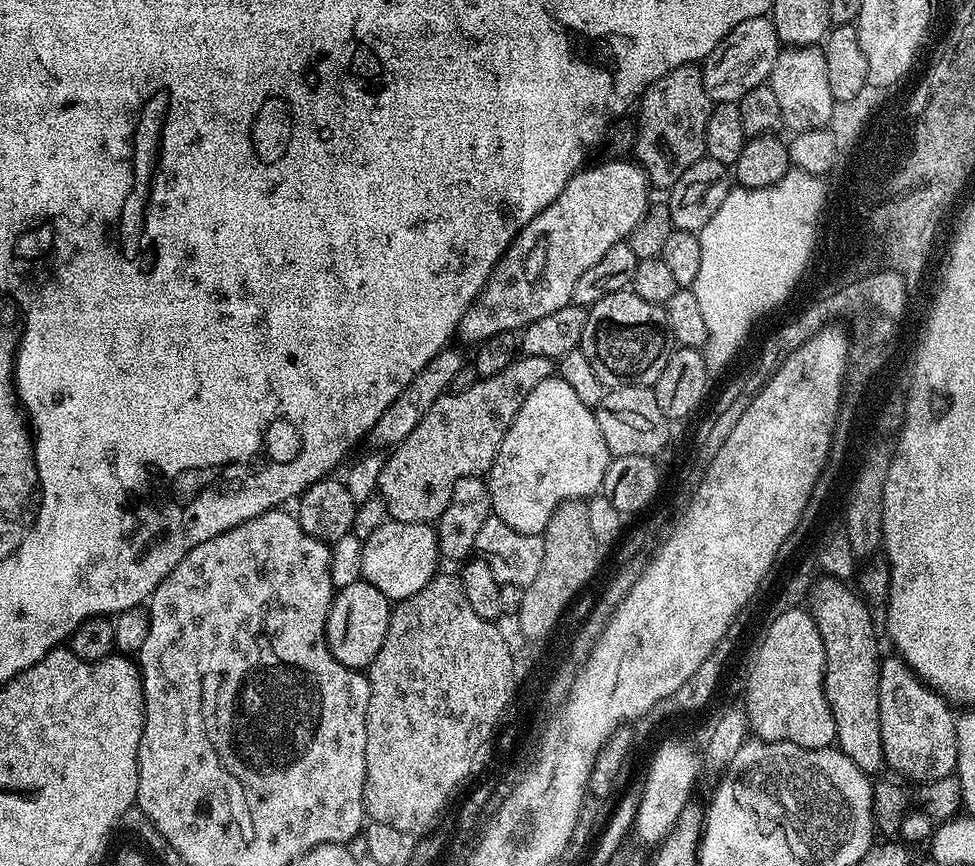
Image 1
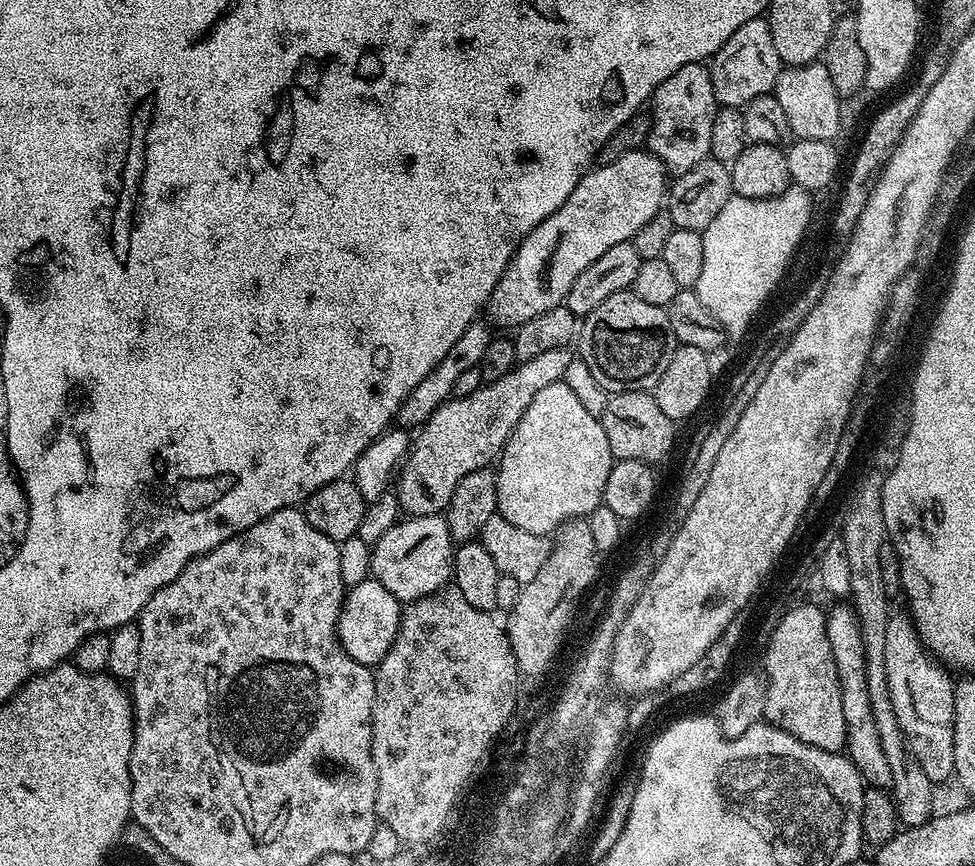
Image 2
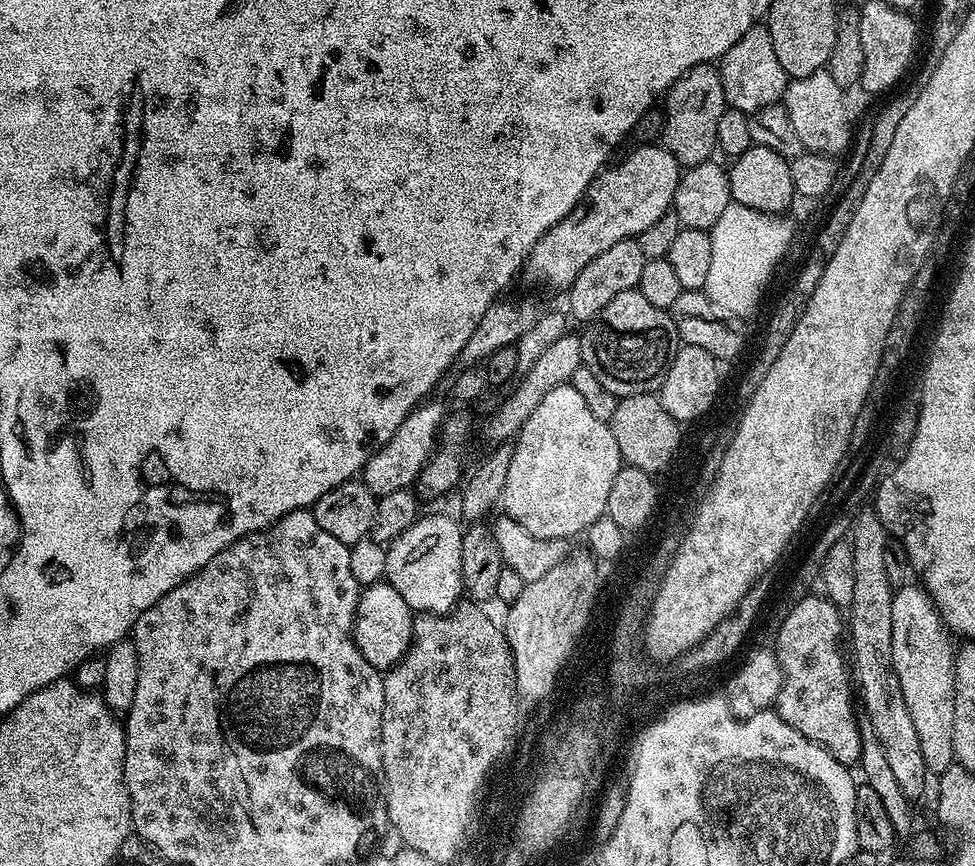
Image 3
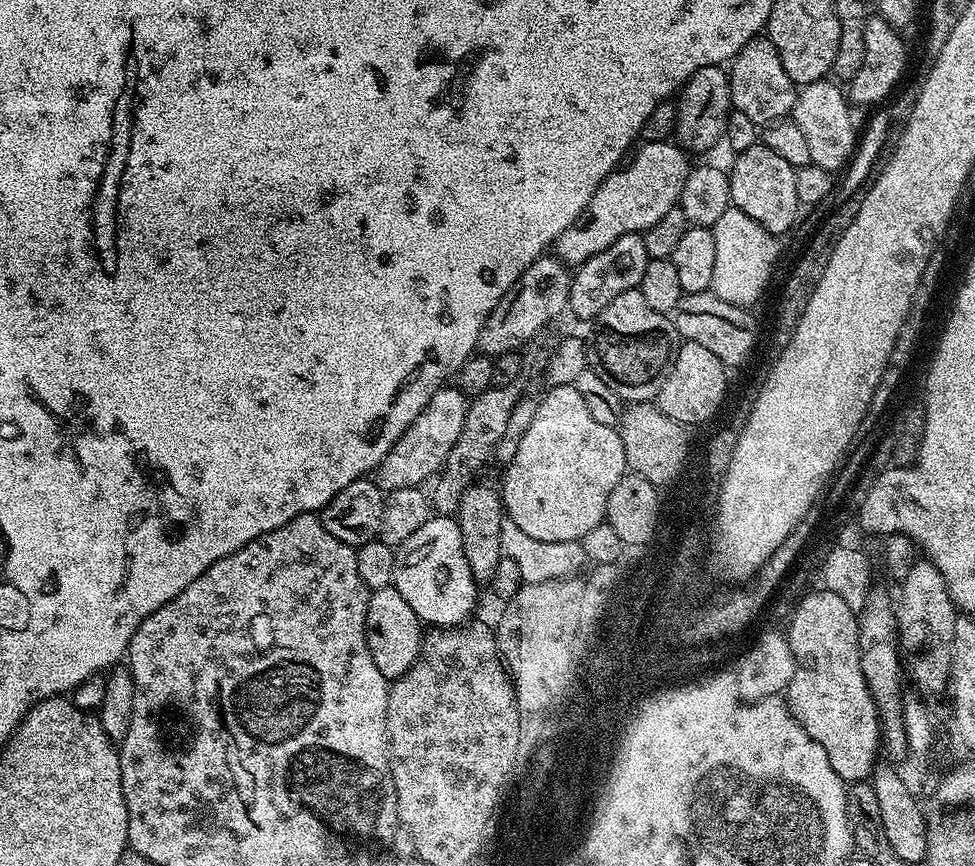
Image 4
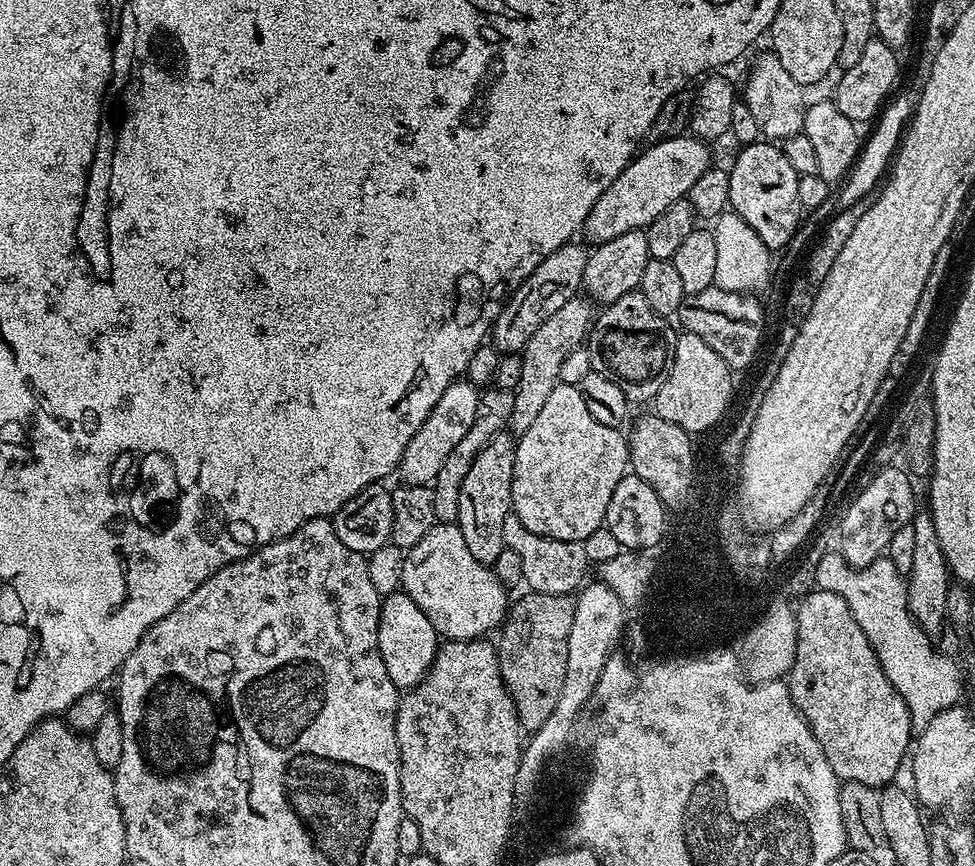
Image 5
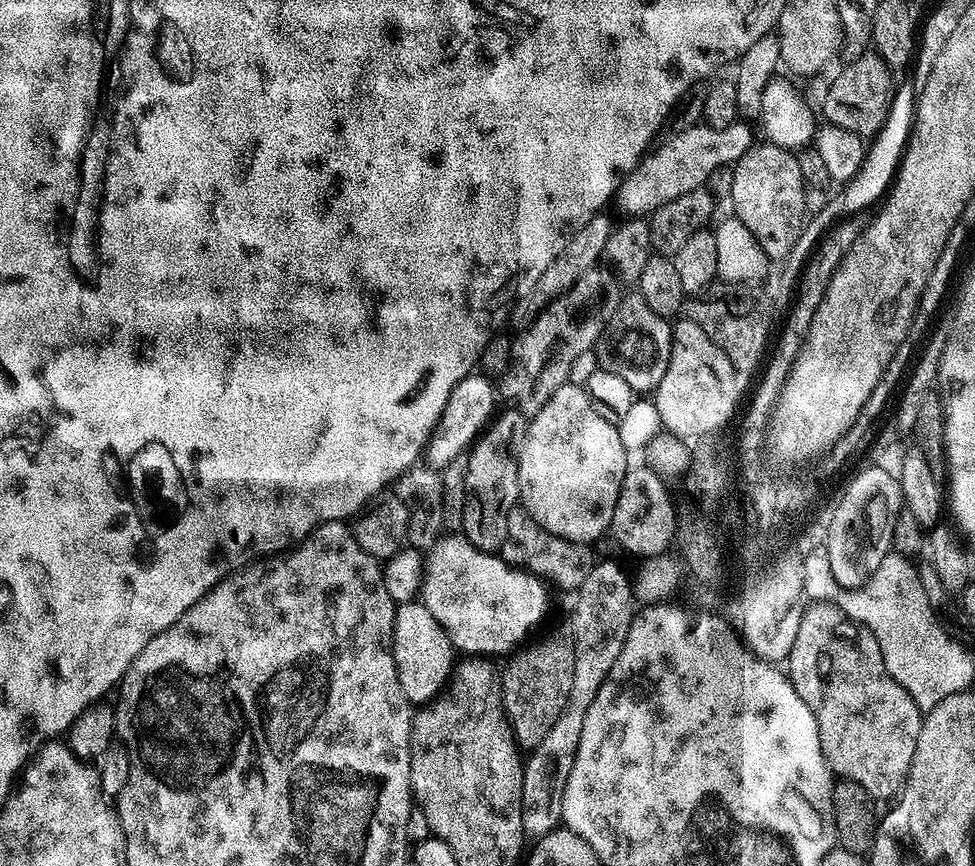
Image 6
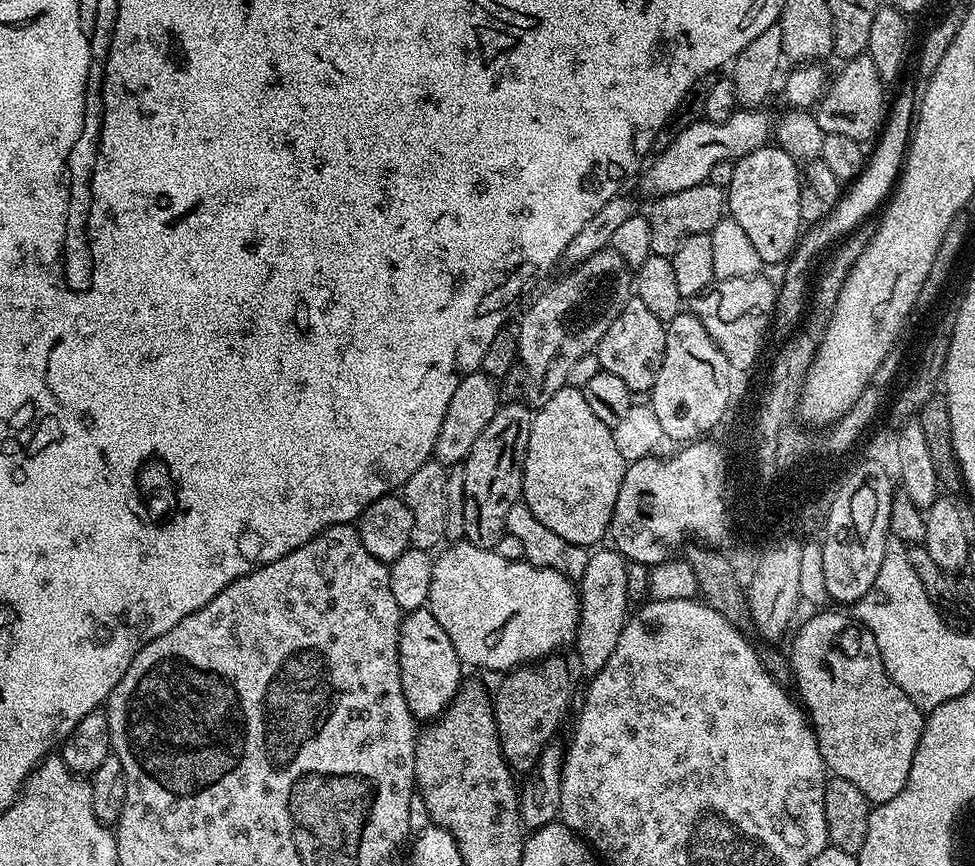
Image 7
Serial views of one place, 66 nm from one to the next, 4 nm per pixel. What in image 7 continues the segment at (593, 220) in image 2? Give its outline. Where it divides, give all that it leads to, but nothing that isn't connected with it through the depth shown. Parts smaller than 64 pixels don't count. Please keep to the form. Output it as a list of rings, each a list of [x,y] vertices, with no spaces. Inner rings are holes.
[[[737,110],[724,124],[714,124],[711,120],[705,118],[700,123],[690,126],[686,130],[682,130],[682,134],[678,134],[674,139],[667,141],[660,152],[660,157],[656,161],[649,163],[643,169],[642,175],[639,177],[640,188],[646,195],[651,198],[659,198],[661,196],[669,196],[670,194],[678,194],[678,190],[690,190],[690,186],[698,186],[707,181],[710,170],[714,166],[718,166],[718,162],[726,162],[741,160],[746,154],[750,154],[755,148],[763,148],[770,140],[770,124],[768,128],[767,111],[764,110]]]

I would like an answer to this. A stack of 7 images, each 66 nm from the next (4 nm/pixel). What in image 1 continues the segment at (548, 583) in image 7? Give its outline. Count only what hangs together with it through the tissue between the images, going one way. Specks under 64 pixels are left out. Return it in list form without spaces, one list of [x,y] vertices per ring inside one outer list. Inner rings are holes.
[[[389,519],[361,546],[361,577],[370,586],[382,590],[390,602],[399,602],[418,594],[437,575],[436,563],[441,563],[440,543],[432,524],[407,524]]]

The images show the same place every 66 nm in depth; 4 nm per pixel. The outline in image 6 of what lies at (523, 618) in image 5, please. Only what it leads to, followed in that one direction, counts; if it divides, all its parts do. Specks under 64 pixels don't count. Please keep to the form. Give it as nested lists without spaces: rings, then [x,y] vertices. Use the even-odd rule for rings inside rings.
[[[552,636],[549,640],[538,641],[537,644],[525,643],[519,650],[513,651],[507,660],[508,665],[502,668],[500,676],[500,693],[504,695],[504,713],[512,723],[512,733],[516,735],[517,745],[524,750],[533,750],[550,733],[551,727],[558,721],[559,714],[566,706],[573,681],[574,650],[567,639],[559,640],[558,637]]]

